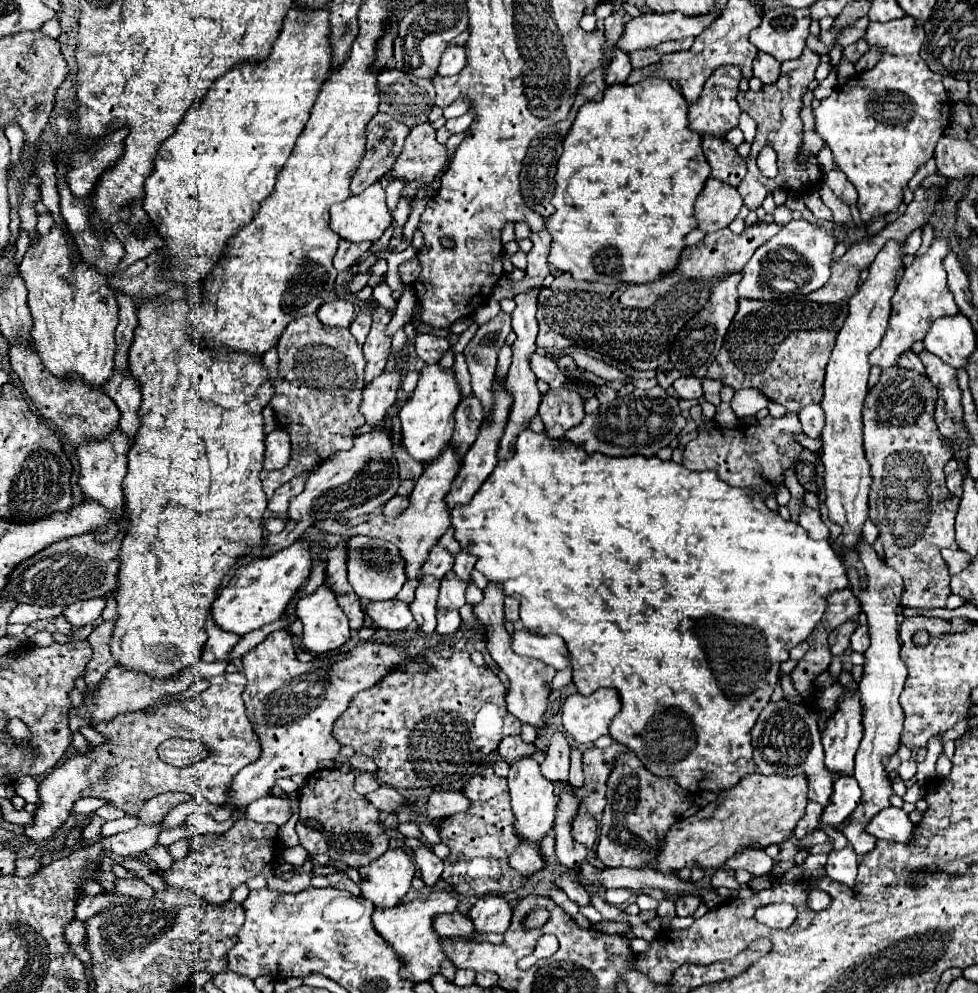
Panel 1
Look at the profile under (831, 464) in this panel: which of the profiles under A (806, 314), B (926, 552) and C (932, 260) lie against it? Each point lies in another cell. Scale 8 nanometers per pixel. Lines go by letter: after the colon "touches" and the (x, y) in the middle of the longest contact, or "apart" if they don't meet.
A: touches (835, 345)
B: touches (864, 455)
C: touches (889, 314)

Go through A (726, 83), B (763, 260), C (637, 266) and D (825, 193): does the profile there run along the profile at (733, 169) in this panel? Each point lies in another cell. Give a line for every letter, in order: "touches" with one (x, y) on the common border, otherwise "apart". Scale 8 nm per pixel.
A: touches (713, 133)
B: apart
C: touches (705, 156)
D: apart

